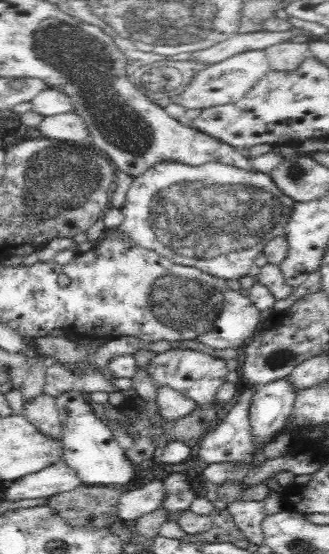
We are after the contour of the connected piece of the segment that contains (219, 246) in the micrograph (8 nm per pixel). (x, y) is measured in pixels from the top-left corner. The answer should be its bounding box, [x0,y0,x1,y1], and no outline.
[110,162,295,281]

